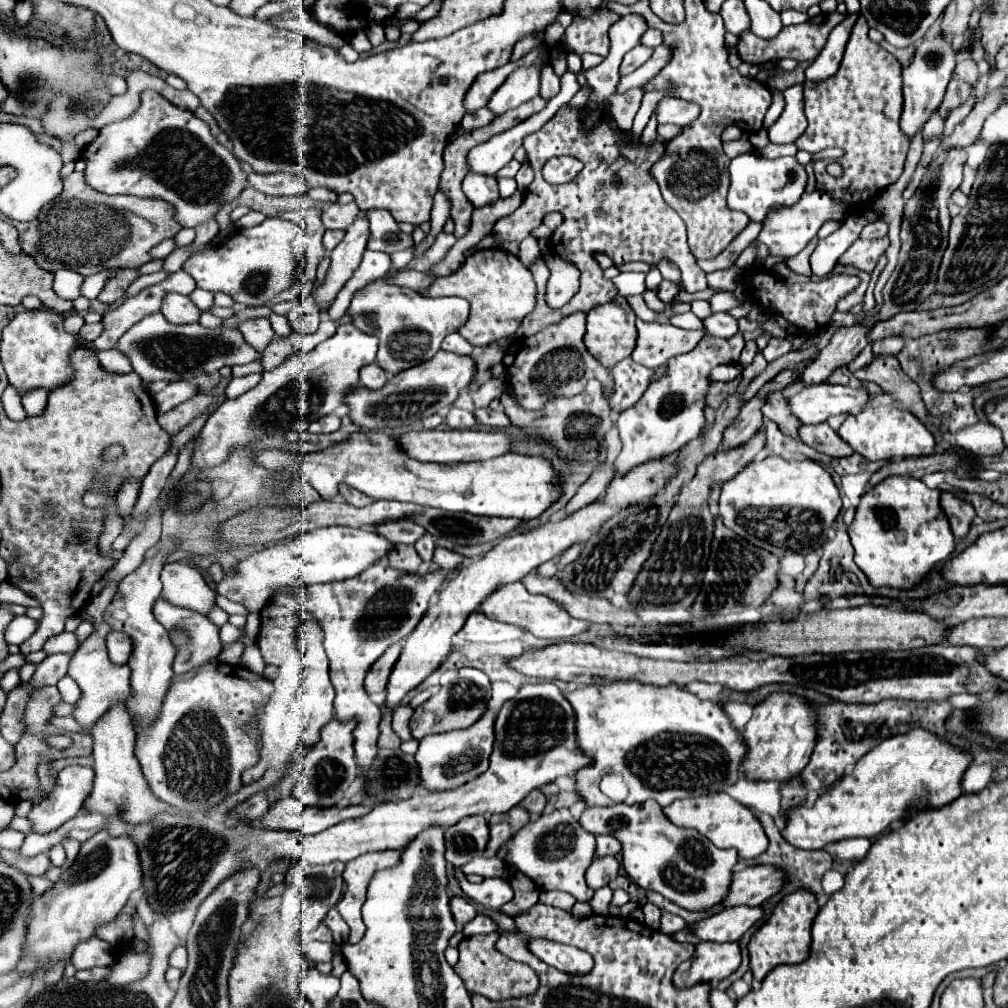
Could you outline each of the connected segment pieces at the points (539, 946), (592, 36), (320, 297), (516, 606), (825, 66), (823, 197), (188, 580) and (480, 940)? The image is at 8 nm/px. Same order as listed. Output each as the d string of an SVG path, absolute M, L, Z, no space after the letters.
M534 938L528 942L528 948L542 962L546 962L566 974L588 974L594 966L594 960L588 952L568 946L568 944L558 944L558 942L546 940L546 938Z
M598 12L590 18L573 18L565 31L568 48L579 55L592 53L606 57L610 49L608 31L620 16L614 12Z
M358 214L358 218L348 226L344 240L330 254L332 266L324 284L318 290L314 290L314 298L320 310L324 310L324 306L334 302L344 280L348 280L348 276L352 276L354 268L360 264L360 256L366 250L368 238L370 238L368 218L366 214Z
M512 582L512 584L502 584L498 586L482 604L480 604L480 612L500 620L500 622L508 622L520 628L528 628L536 638L544 638L544 640L552 640L552 642L560 642L560 640L570 640L572 636L584 632L588 628L586 622L572 618L564 608L560 608L560 604L556 604L554 600L548 600L546 596L540 594L530 594L522 582Z
M852 14L852 16L846 16L828 36L822 52L816 56L816 60L806 68L806 80L824 80L824 78L830 78L836 70L838 70L838 64L842 60L842 54L844 54L844 48L846 48L846 42L848 42L848 36L850 36L850 30L852 30L852 24L856 22L856 16L858 14Z
M814 190L812 194L800 196L800 200L796 204L792 204L792 206L772 208L768 218L764 220L764 228L762 228L760 236L758 236L758 240L768 246L770 256L790 258L790 256L796 256L808 244L810 238L816 236L818 228L824 222L828 222L828 220L842 220L844 216L846 214L844 214L844 208L840 208L840 202L834 202L828 194L824 194L820 190Z
M172 562L162 570L162 598L178 608L208 614L216 604L216 592L208 588L202 574L190 564Z
M494 932L494 934L470 936L460 942L460 946L458 946L460 960L454 966L454 972L462 978L466 990L470 994L482 994L488 1000L508 1000L508 998L536 992L536 988L540 984L536 972L528 964L516 962L516 960L504 956L502 952L498 952L494 946L496 940L498 940L498 934Z

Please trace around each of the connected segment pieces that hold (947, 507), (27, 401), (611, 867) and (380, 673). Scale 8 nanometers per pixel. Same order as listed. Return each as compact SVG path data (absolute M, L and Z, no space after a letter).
M942 492L942 508L948 514L954 536L962 540L970 532L972 520L976 518L976 512L974 512L972 504L964 502L964 500L948 494L948 492Z
M38 388L38 390L32 390L28 396L22 398L22 404L24 404L24 410L28 412L28 416L38 416L44 412L46 408L46 398L48 398L48 392Z
M596 856L590 868L586 870L586 884L592 890L598 890L606 886L610 880L614 880L618 876L618 870L620 870L620 862L616 856Z
M396 644L392 648L388 648L388 652L380 660L376 660L376 664L370 666L366 680L364 680L364 690L368 692L368 696L376 696L376 698L382 696L388 676L390 676L390 670L396 664L398 656L400 656L400 646Z

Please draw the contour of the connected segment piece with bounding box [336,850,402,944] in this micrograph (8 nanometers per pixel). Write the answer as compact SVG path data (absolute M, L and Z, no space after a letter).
M388 850L388 852L372 852L372 854L364 854L358 856L356 860L346 862L346 870L344 870L344 896L342 900L336 904L340 916L344 918L344 922L350 926L350 944L356 944L362 940L364 936L364 922L362 922L362 906L366 900L366 890L368 884L372 880L372 876L378 870L386 870L392 868L400 862L400 854L398 850Z

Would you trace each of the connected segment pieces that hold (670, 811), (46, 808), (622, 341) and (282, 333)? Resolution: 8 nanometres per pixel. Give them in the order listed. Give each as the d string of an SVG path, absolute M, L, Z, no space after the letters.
M712 794L712 796L700 796L700 798L686 798L676 800L670 806L662 808L668 820L680 828L692 828L704 834L708 840L712 840L720 848L736 848L740 858L756 858L768 848L768 838L762 830L762 824L758 818L740 802L730 798L728 794Z
M66 766L58 772L54 790L40 802L34 804L28 818L34 832L52 832L56 826L64 824L76 816L92 792L94 770L90 766Z
M617 295L612 302L594 306L588 316L586 316L586 334L584 334L584 344L588 352L598 358L606 368L612 368L616 362L622 358L630 356L636 344L636 326L634 326L633 310L628 305L626 299Z
M272 314L270 316L270 322L272 322L272 330L276 332L276 336L280 338L286 338L292 334L292 326L288 324L286 316L278 316L278 314Z

